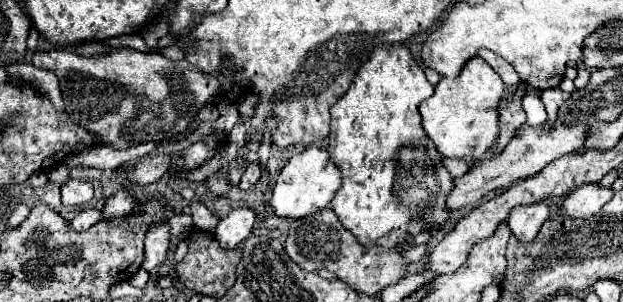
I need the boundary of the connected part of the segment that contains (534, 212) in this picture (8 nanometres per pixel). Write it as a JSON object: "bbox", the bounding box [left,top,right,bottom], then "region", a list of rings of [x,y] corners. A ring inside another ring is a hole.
{"bbox":[508,201,550,243],"region":[[[542,201],[542,205],[524,205],[522,209],[512,209],[508,225],[512,235],[522,243],[532,243],[538,235],[542,223],[550,217],[548,203]]]}

